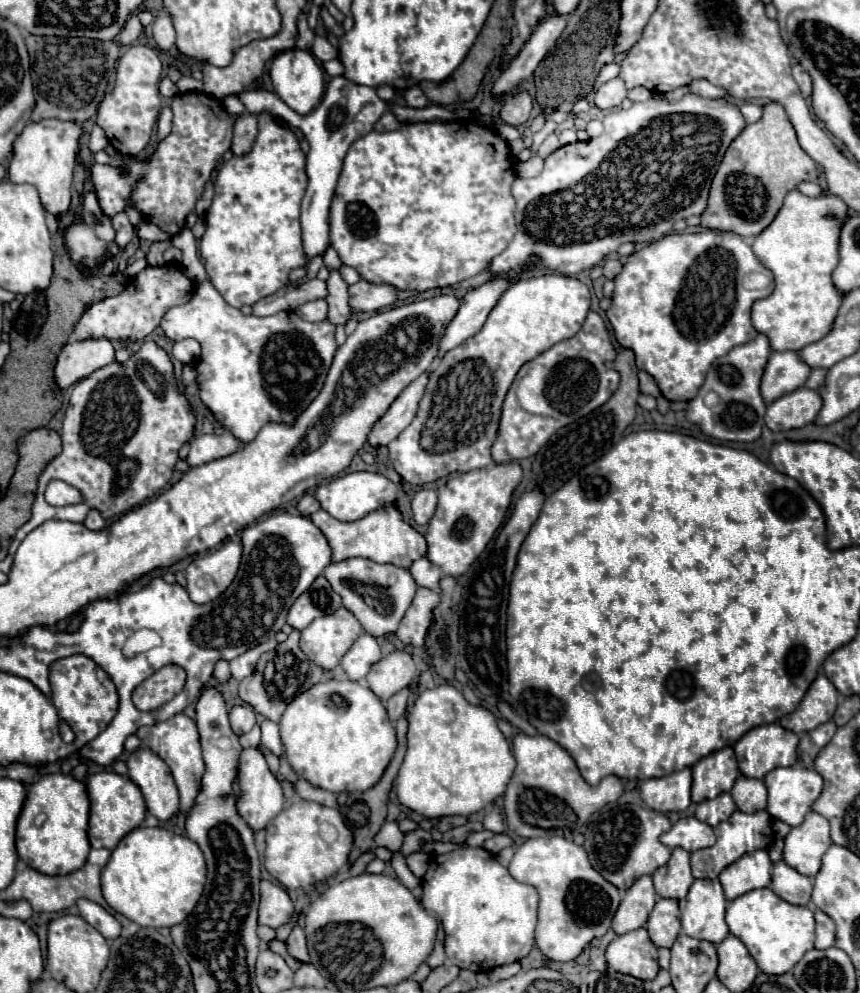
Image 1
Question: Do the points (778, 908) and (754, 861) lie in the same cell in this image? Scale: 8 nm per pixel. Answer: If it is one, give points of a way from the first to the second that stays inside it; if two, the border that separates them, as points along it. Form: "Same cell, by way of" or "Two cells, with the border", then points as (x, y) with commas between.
Two cells, with the border (728, 901), (735, 900), (735, 898), (738, 898), (739, 896), (742, 896), (743, 894), (750, 892), (751, 890), (770, 887)

